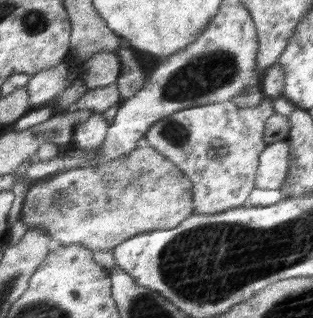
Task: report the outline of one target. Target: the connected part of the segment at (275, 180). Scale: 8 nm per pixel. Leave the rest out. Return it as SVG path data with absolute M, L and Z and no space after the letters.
M286 143L267 146L260 155L260 166L256 171L256 188L277 190L287 173L289 145Z

